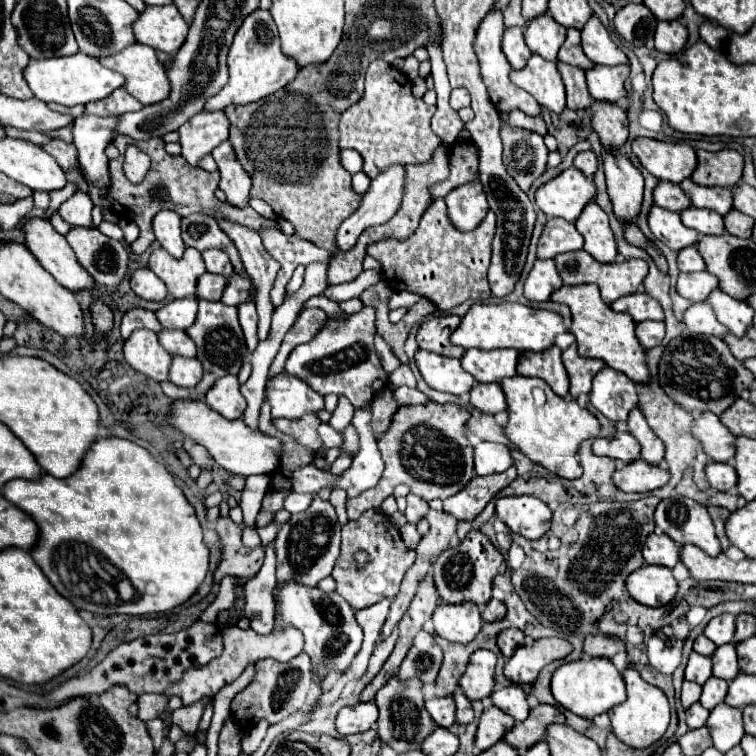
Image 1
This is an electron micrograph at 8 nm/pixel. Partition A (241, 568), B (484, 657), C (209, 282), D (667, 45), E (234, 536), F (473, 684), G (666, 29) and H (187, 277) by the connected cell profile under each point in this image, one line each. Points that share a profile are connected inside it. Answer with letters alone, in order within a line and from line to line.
A E
B F
C
D G
H

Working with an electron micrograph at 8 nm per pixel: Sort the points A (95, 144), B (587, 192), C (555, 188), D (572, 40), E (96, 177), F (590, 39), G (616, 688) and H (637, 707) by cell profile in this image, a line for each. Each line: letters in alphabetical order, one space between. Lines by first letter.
A E
B C
D
F
G
H

